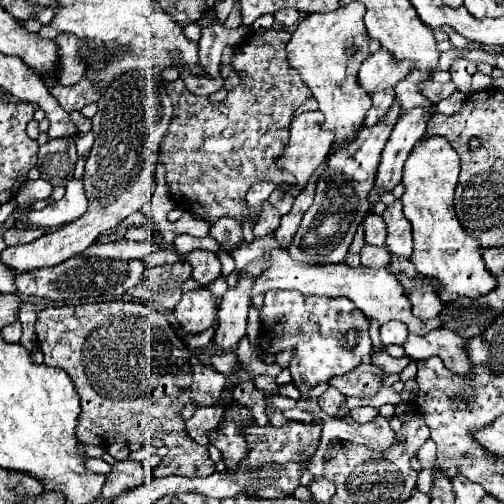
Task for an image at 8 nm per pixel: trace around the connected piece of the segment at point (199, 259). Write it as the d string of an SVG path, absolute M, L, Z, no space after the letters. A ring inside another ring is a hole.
M203 249L191 251L187 255L187 263L193 267L193 279L201 285L207 285L219 277L219 259L209 251Z

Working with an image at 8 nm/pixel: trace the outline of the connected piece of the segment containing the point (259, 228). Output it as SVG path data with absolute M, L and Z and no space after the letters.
M265 203L263 211L261 211L261 215L259 215L259 219L257 219L255 227L253 227L253 233L255 233L255 237L271 235L279 227L279 223L281 223L281 213L273 205Z

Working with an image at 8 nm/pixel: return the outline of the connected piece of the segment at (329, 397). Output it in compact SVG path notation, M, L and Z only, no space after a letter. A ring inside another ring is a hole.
M329 387L321 397L319 397L319 407L327 413L327 415L337 415L341 403L345 401L345 395L341 395L335 387Z

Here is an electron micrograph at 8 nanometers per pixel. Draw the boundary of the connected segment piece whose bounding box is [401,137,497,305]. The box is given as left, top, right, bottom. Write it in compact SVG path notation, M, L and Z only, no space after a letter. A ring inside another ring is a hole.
M423 137L413 147L409 161L405 161L403 169L403 185L405 195L401 197L403 213L413 225L413 241L415 249L411 261L417 271L427 279L439 285L437 295L447 303L455 303L459 297L481 297L497 287L497 279L487 271L485 261L481 257L481 245L461 227L455 209L453 209L453 193L459 175L459 155L453 147L449 147L447 139L439 137Z

